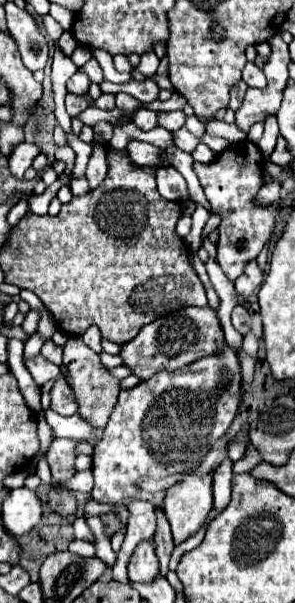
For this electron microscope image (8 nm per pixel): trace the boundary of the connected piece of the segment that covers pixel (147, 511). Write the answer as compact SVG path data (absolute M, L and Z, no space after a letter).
M133 499L127 505L129 509L129 519L127 519L127 535L123 541L121 551L117 553L117 565L113 567L111 575L115 581L119 583L129 583L127 577L127 563L135 551L135 545L139 541L151 539L153 531L155 531L155 507L149 501L141 501L141 499Z

